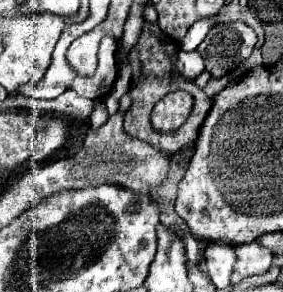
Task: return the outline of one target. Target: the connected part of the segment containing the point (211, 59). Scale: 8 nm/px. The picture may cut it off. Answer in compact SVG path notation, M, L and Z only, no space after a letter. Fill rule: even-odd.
M236 20L230 24L212 26L204 42L198 46L198 52L206 62L206 70L218 78L240 66L252 54L256 42L256 32Z

